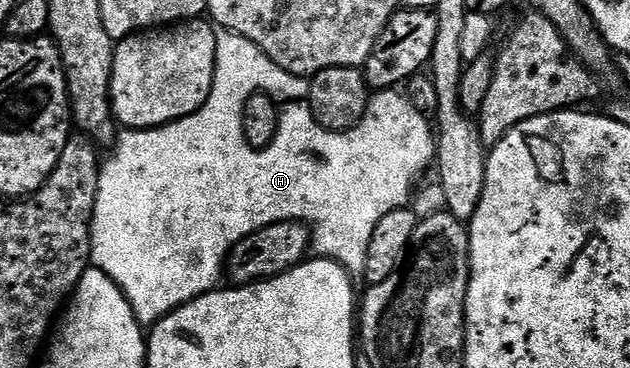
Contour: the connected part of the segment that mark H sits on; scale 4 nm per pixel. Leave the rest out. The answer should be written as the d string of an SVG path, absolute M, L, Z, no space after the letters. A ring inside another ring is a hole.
M216 26L215 32L216 71L212 81L212 91L204 101L204 107L201 110L194 111L190 116L178 119L177 122L169 122L167 126L158 126L150 130L125 129L124 135L121 133L115 139L114 145L111 147L111 149L113 148L112 155L109 158L107 155L103 159L100 168L98 196L96 197L94 216L92 217L91 265L97 270L106 272L106 276L110 276L110 280L114 280L114 284L118 284L118 288L126 296L129 304L132 305L132 311L136 313L136 319L140 321L141 327L144 328L155 326L160 319L165 318L178 307L184 306L191 298L197 298L208 293L209 290L217 289L219 282L216 281L219 280L220 274L222 278L222 271L225 269L228 254L232 251L232 248L237 246L246 236L250 236L275 222L308 223L309 227L314 228L315 253L319 257L330 258L343 266L353 279L363 279L366 272L366 252L370 248L370 236L374 236L374 228L378 228L378 220L382 220L382 216L386 216L386 212L399 210L409 205L414 187L417 185L416 177L431 162L433 165L438 154L438 138L434 133L434 126L429 115L418 112L418 108L414 108L414 104L410 104L408 97L395 89L373 93L369 97L368 111L364 113L364 119L353 130L347 132L327 130L319 126L318 123L308 120L305 121L306 124L301 130L294 131L292 135L287 134L287 129L281 128L270 145L265 146L262 150L256 150L244 138L242 116L244 115L246 100L250 100L250 96L259 93L273 96L281 96L280 94L300 94L300 96L304 96L308 93L309 79L294 76L290 72L286 72L286 68L278 68L278 64L274 64L274 60L270 60L270 56L266 56L257 46L250 44L250 40L246 40L221 26Z

